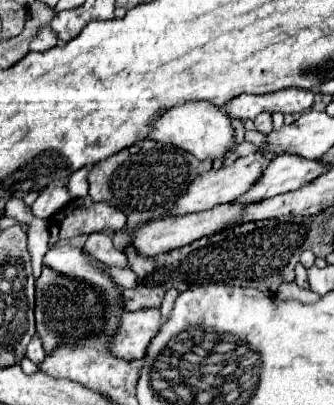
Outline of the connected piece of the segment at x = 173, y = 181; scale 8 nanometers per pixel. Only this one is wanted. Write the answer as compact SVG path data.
M144 139L104 161L98 161L90 169L90 197L94 201L112 203L112 207L126 213L126 229L134 231L152 219L166 217L168 211L176 205L176 199L188 189L192 179L206 173L210 165L210 161L200 163L194 155L174 145L162 145L158 141Z

